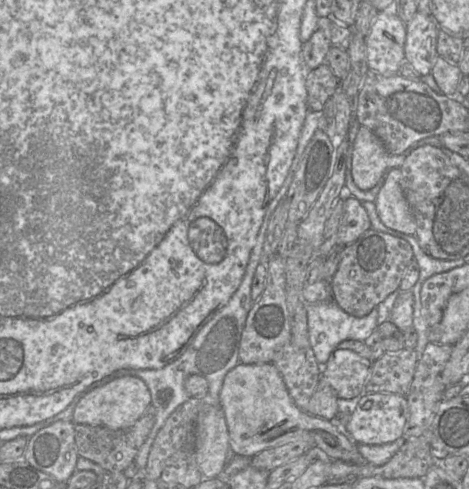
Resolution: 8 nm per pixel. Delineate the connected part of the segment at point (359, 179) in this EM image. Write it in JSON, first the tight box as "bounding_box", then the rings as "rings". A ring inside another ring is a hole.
{"bounding_box":[352,126,392,191],"rings":[[[361,126],[352,152],[352,178],[359,189],[367,191],[377,185],[387,170],[388,155],[392,154],[389,154],[380,138],[367,127]]]}

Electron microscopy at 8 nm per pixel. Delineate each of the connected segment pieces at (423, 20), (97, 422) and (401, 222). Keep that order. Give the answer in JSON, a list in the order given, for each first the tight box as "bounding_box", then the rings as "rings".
[{"bounding_box":[405,12,438,77],"rings":[[[419,12],[406,24],[405,60],[421,77],[431,72],[438,57],[438,32],[432,17]]]},{"bounding_box":[73,375,151,429],"rings":[[[122,375],[84,395],[74,409],[73,423],[109,429],[125,428],[135,423],[150,403],[151,394],[145,382],[137,376]]]},{"bounding_box":[374,168,417,236],"rings":[[[400,168],[389,171],[374,203],[378,217],[386,227],[415,236],[417,224],[401,188]]]}]

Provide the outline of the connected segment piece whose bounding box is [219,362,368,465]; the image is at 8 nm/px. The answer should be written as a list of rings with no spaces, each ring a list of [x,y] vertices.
[[[239,362],[224,377],[219,406],[223,409],[227,422],[229,446],[236,455],[253,457],[268,448],[304,440],[318,447],[327,459],[357,465],[368,463],[359,453],[358,444],[342,431],[336,421],[311,415],[294,403],[280,372],[273,363]]]

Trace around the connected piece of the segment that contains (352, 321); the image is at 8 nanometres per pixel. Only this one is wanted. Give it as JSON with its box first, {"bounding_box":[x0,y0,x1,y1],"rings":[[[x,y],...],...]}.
{"bounding_box":[307,301,378,365],"rings":[[[334,301],[307,303],[307,325],[310,346],[320,365],[324,365],[334,349],[345,340],[364,341],[377,328],[378,309],[375,307],[364,317],[355,317],[346,313]]]}

